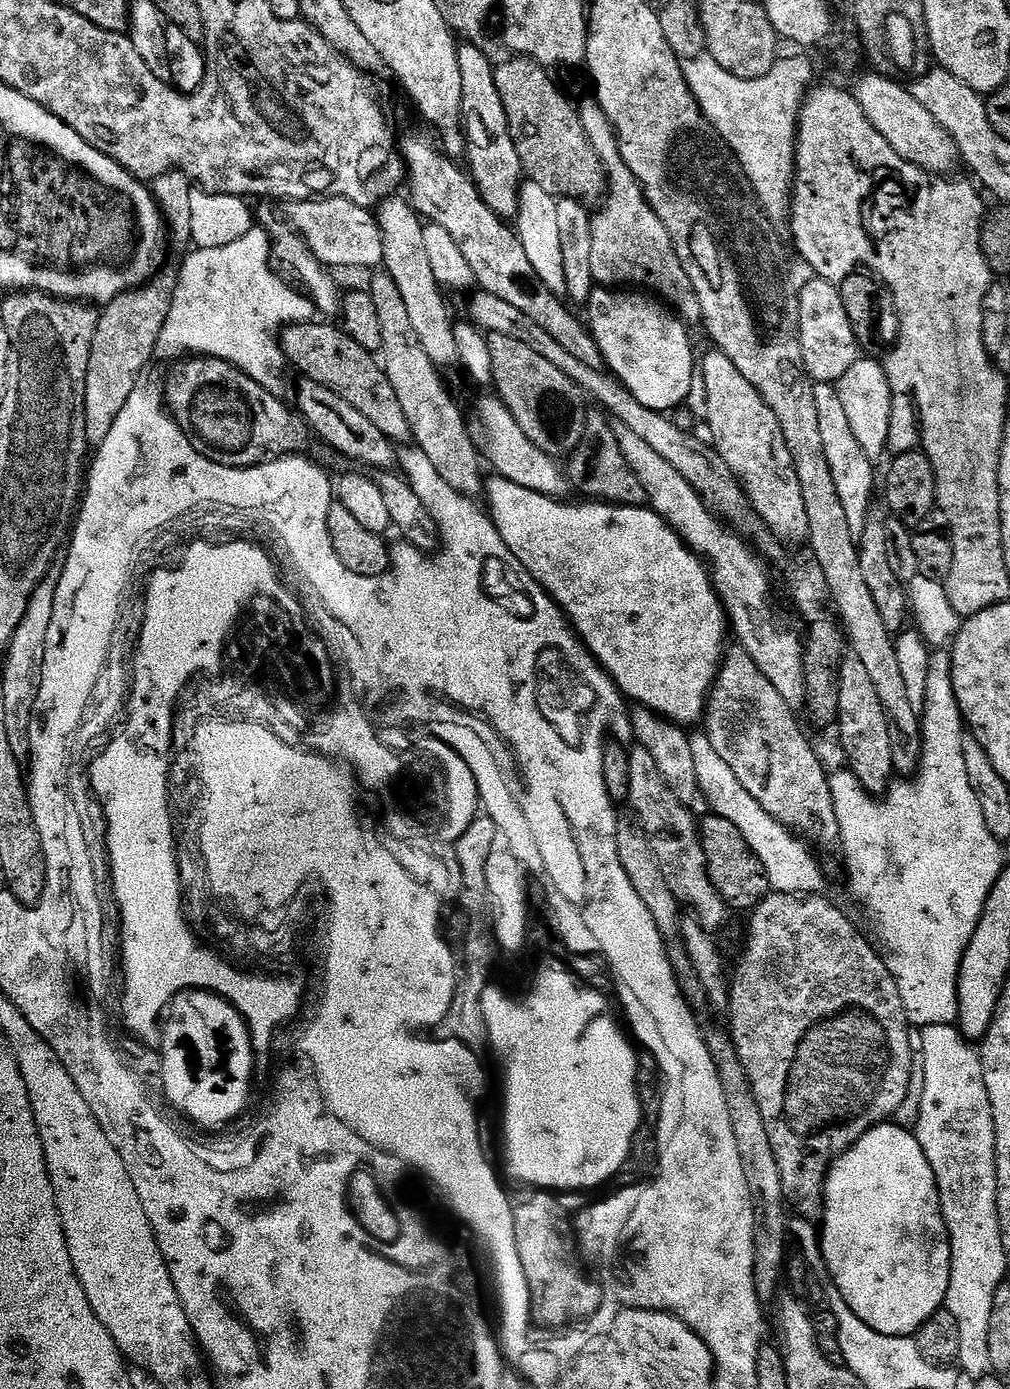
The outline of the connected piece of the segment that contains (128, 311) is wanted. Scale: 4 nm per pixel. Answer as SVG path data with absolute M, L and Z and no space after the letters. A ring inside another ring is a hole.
M163 280L155 286L127 292L103 309L97 338L94 339L91 391L86 392L88 404L94 410L103 407L104 411L108 412L113 408L120 408L129 402L132 396L137 395L136 383L139 382L144 367L151 362L152 355L155 357L158 352L158 341L138 336L138 326L142 326L142 322L154 322L152 314L158 314L158 308L162 308L162 296L172 296L173 281ZM158 294L162 296L158 298ZM142 314L150 314L150 318L146 320Z

